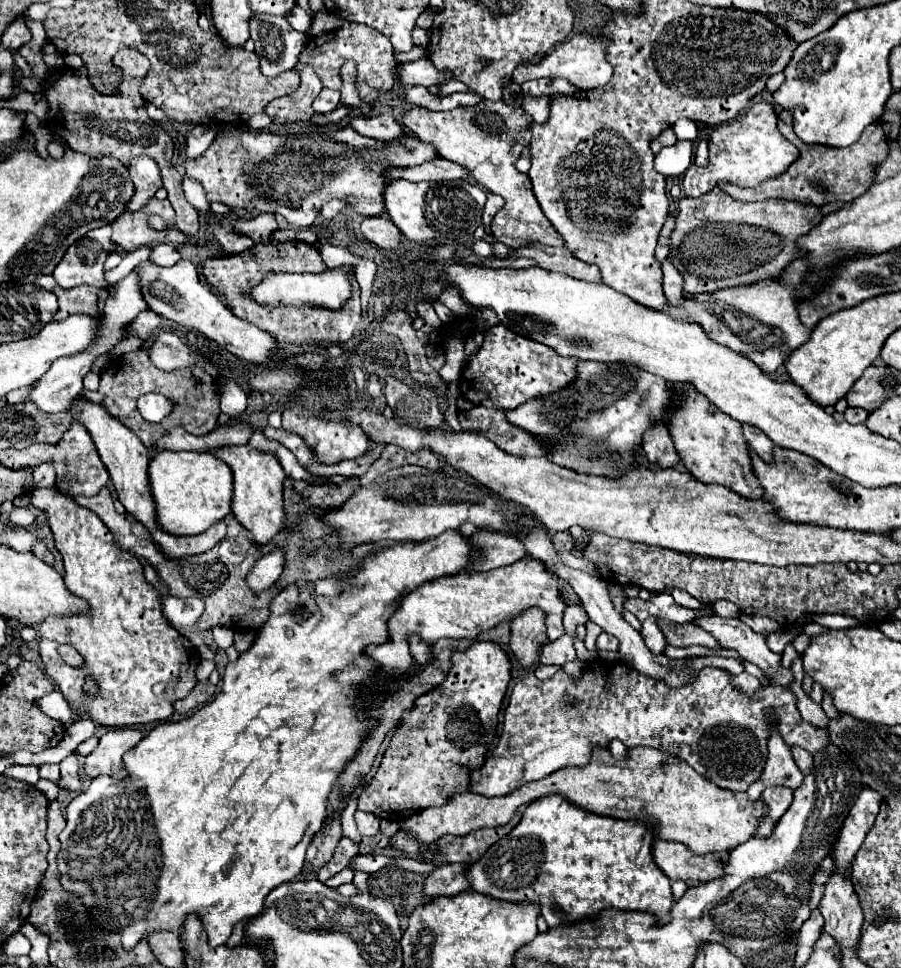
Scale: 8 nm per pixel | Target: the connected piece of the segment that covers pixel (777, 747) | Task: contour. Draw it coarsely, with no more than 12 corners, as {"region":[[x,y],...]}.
{"region":[[778,731],[768,741],[766,767],[746,793],[758,799],[770,785],[796,789],[804,775]]}

